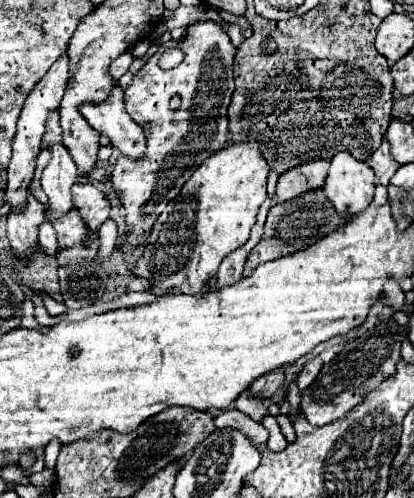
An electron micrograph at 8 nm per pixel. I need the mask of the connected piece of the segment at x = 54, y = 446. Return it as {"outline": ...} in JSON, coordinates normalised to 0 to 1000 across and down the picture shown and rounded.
{"outline":[[[126,882],[126,886],[111,894],[111,902],[106,902],[106,910],[111,910],[111,938],[116,938],[116,942],[130,942],[140,906],[145,906],[145,886],[140,886],[140,882]]]}

